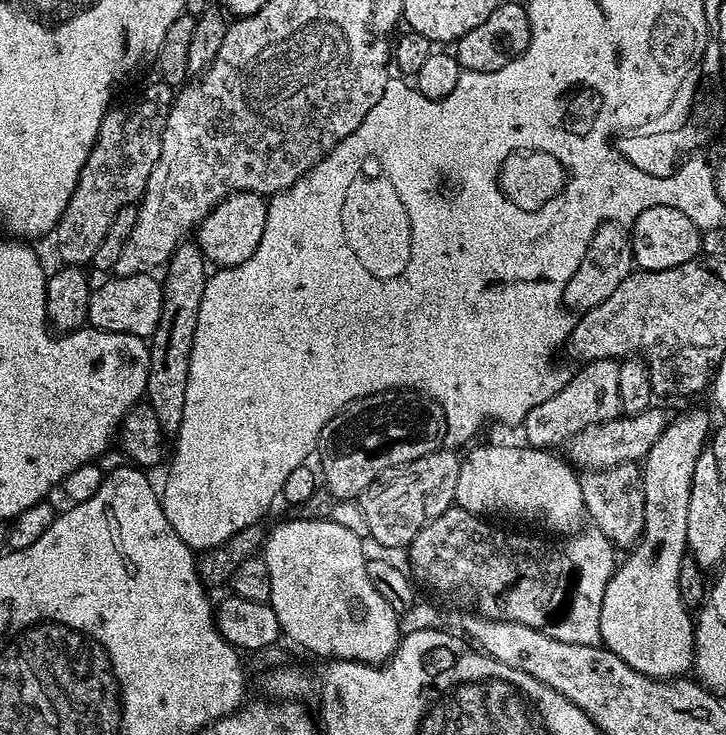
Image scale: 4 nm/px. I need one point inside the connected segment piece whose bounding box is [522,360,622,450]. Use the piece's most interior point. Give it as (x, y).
(590, 396)

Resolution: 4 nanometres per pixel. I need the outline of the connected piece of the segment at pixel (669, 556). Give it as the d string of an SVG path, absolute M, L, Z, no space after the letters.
M684 412L681 416L673 415L668 421L666 430L662 430L662 434L658 438L658 442L654 442L654 446L650 446L650 450L644 455L642 461L642 475L644 478L644 533L640 535L639 540L632 545L628 556L619 561L616 565L615 572L609 582L606 584L605 594L602 597L601 604L601 626L600 626L600 644L605 648L609 648L618 658L622 658L622 662L626 662L634 670L638 670L647 676L653 676L656 680L671 681L673 678L680 678L685 675L684 671L692 668L692 655L696 649L696 630L694 627L693 617L690 615L689 609L685 608L680 591L678 590L678 566L686 558L688 543L686 542L686 506L690 506L690 478L694 478L694 462L698 462L698 454L705 451L706 441L710 436L710 427L708 428L708 418L702 412Z

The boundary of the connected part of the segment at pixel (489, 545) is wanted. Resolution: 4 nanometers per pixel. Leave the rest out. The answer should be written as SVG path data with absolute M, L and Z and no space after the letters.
M448 508L408 545L411 575L477 616L543 629L553 619L552 611L565 603L570 592L570 568L565 557L536 536L503 532L488 524L487 519L465 508Z

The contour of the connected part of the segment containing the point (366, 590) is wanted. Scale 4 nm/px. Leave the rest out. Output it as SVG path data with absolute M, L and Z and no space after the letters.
M289 518L267 529L262 558L270 570L269 603L278 615L281 633L306 651L325 660L358 661L362 664L384 664L396 652L402 635L399 613L382 594L374 590L366 574L369 557L364 556L365 541L358 534L338 526L333 520L298 520Z

